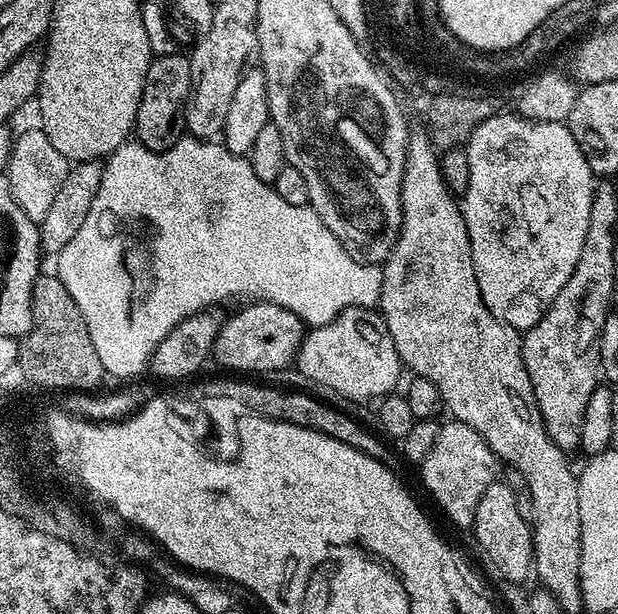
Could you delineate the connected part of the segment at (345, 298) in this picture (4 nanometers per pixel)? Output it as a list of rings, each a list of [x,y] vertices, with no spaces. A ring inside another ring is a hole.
[[[190,134],[184,135],[182,140],[178,140],[169,150],[164,152],[154,152],[149,150],[143,144],[138,142],[128,142],[122,144],[122,146],[115,152],[112,152],[109,159],[105,164],[105,171],[103,173],[103,181],[101,182],[101,190],[97,190],[97,198],[93,202],[93,210],[89,210],[89,218],[85,218],[85,226],[81,226],[81,230],[77,230],[76,236],[73,238],[73,242],[69,242],[69,246],[65,246],[57,254],[57,260],[59,260],[59,269],[57,269],[57,275],[60,282],[66,286],[69,290],[69,294],[73,298],[73,302],[77,302],[77,306],[81,310],[81,314],[85,318],[85,326],[89,326],[89,338],[93,338],[93,346],[97,350],[97,358],[101,358],[101,366],[104,373],[108,377],[111,376],[129,376],[127,378],[135,378],[139,375],[138,372],[148,367],[151,362],[151,356],[155,353],[155,348],[159,343],[165,339],[182,322],[187,316],[194,316],[197,312],[210,309],[212,306],[219,306],[222,300],[227,300],[230,296],[247,296],[243,298],[254,298],[259,302],[266,302],[268,304],[276,304],[277,306],[285,306],[285,310],[293,310],[293,314],[297,314],[303,319],[304,325],[318,326],[321,324],[327,324],[334,316],[338,316],[339,313],[344,312],[346,308],[352,306],[358,306],[361,308],[371,308],[378,305],[379,296],[383,292],[383,270],[382,267],[376,266],[371,262],[360,262],[348,249],[341,243],[333,233],[327,229],[325,222],[321,222],[319,215],[310,208],[310,206],[293,206],[289,202],[285,202],[285,198],[281,198],[281,194],[277,194],[274,187],[265,182],[261,182],[261,178],[257,178],[257,174],[253,174],[253,166],[250,159],[247,156],[235,156],[229,149],[224,148],[222,143],[219,142],[204,142],[202,139],[196,138]]]

